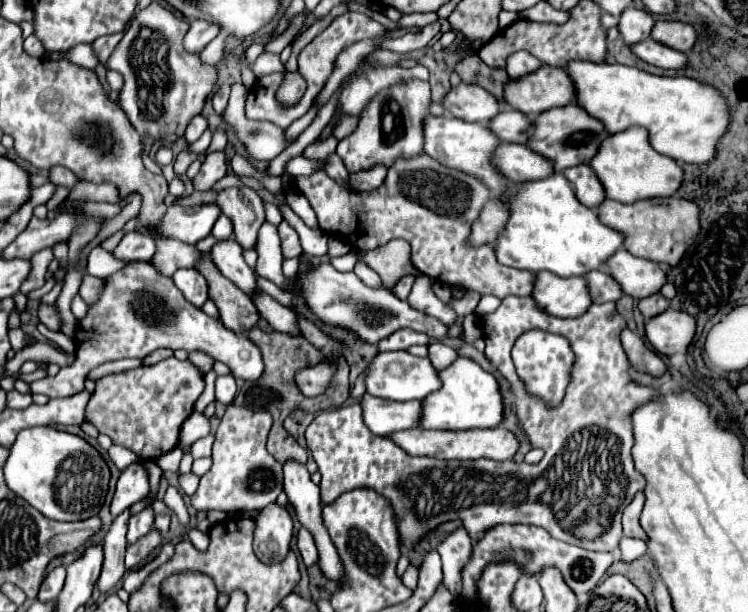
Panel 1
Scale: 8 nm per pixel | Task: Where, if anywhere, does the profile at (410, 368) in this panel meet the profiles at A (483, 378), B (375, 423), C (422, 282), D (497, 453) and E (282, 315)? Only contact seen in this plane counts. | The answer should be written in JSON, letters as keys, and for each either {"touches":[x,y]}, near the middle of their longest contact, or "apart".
{"A":{"touches":[436,389]},"B":{"touches":[390,399]},"C":"apart","D":"apart","E":"apart"}

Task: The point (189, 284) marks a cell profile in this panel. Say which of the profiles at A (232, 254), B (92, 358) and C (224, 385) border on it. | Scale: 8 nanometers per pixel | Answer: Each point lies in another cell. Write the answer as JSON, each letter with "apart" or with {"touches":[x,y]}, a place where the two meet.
{"A":"apart","B":{"touches":[183,294]},"C":"apart"}

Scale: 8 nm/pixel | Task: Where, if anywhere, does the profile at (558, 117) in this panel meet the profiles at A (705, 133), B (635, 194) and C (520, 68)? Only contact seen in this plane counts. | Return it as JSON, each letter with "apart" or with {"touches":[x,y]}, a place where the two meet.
{"A":{"touches":[595,117]},"B":{"touches":[598,148]},"C":"apart"}

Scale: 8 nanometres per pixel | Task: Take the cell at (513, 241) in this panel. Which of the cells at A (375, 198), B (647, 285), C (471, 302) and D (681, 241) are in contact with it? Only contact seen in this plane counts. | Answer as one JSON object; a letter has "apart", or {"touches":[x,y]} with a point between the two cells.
{"A":{"touches":[510,266]},"B":{"touches":[610,256]},"C":"apart","D":{"touches":[611,228]}}

